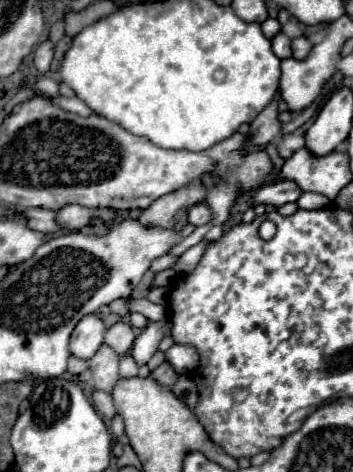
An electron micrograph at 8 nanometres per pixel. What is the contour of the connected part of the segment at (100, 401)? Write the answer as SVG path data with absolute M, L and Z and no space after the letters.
M94 389L92 393L90 393L90 397L92 397L92 401L94 401L94 407L104 415L104 417L108 417L108 419L112 419L114 415L116 415L116 409L114 409L114 403L112 403L112 397L108 395L108 393L104 393L104 391L98 391L98 389Z

